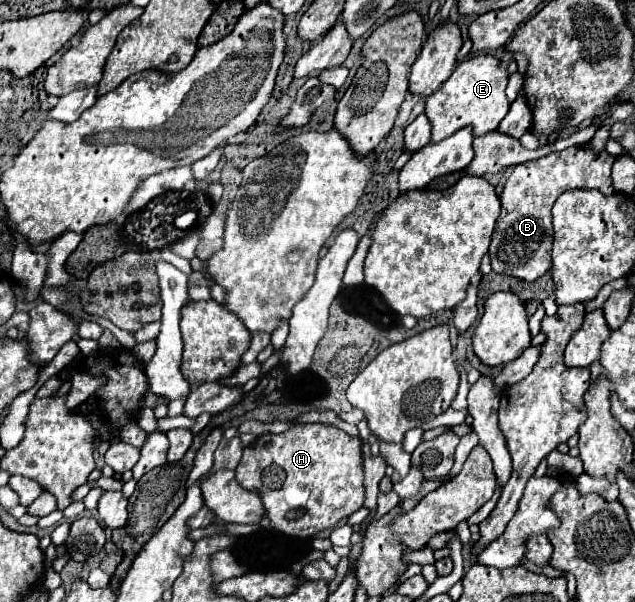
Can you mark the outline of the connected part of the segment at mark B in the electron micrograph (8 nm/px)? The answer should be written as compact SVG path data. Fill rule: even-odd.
M569 147L517 165L501 193L501 215L495 223L493 241L489 247L493 271L519 277L523 281L535 281L547 273L551 269L551 207L555 199L563 191L571 189L597 189L603 195L615 193L611 183L611 167L615 159L615 155L605 151Z

